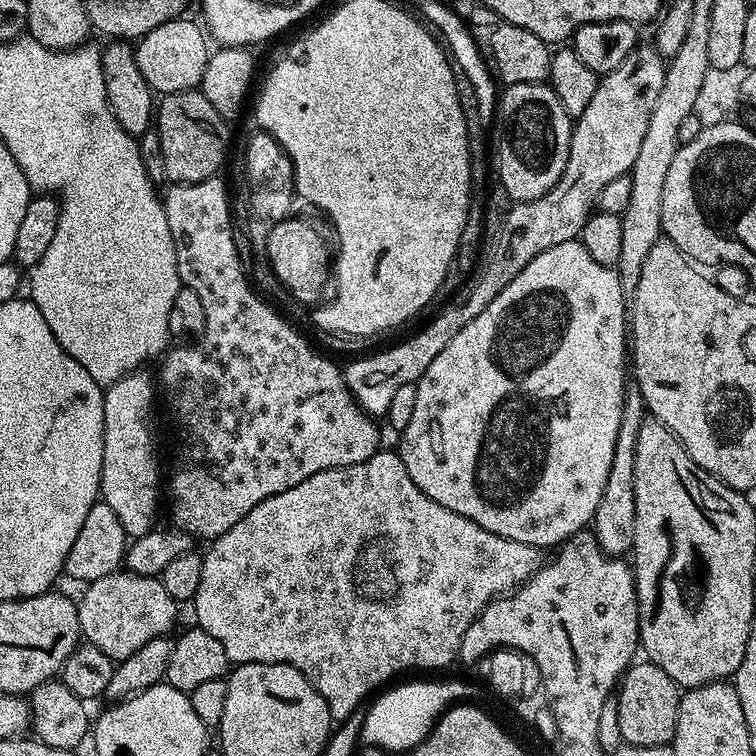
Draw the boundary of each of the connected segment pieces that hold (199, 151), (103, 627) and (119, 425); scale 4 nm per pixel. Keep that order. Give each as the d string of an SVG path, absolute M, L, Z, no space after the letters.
M199 90L170 92L161 100L154 112L154 124L160 133L165 177L172 184L197 184L217 175L228 156L229 121L220 117Z
M117 570L98 578L87 585L81 594L76 609L81 637L87 643L98 646L114 662L130 658L136 650L151 639L167 637L176 620L177 601L166 594L159 578L135 576L127 570Z
M137 370L123 376L118 382L105 389L103 400L103 462L99 499L106 506L110 506L110 510L114 510L118 522L122 522L122 530L129 538L152 531L157 523L156 507L160 504L160 496L162 500L161 489L160 492L156 489L160 484L160 464L152 434L152 406L156 388L153 375L151 378L147 372Z

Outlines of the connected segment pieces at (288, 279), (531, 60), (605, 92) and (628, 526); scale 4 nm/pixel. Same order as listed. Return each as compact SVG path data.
M290 216L274 226L267 242L269 262L284 289L293 298L308 304L322 294L332 270L332 252L328 250L318 227L312 223Z
M476 2L466 12L466 23L472 31L474 42L490 61L495 75L501 81L504 79L505 85L542 84L547 81L553 49L546 42L542 42L538 34L530 34L530 30L522 30L522 26L514 26L514 22L506 22L506 18L494 14L494 10L490 10L482 2Z
M640 42L626 62L618 66L618 70L603 73L599 77L598 90L594 90L594 98L590 98L590 106L586 106L584 113L572 125L570 154L566 158L566 170L562 170L562 178L546 194L513 203L502 222L498 238L494 238L494 244L483 253L484 277L469 290L468 297L461 304L442 309L405 344L396 344L385 352L356 360L349 368L343 369L352 397L369 416L387 417L390 398L394 398L398 386L415 384L430 362L446 350L450 338L454 338L466 322L478 318L478 314L482 314L482 310L486 310L486 306L490 306L490 302L494 302L494 298L498 298L498 294L502 294L502 290L506 290L506 286L510 286L510 282L526 270L528 263L542 254L542 250L550 250L550 246L579 237L584 223L597 207L602 190L606 190L607 184L614 182L614 178L629 175L635 166L642 138L646 137L651 111L661 93L665 71L665 57L651 43Z
M634 382L625 385L622 422L619 424L618 438L615 440L614 459L610 462L610 474L606 478L606 487L598 501L598 510L594 514L590 530L596 536L601 550L608 556L627 557L634 546L634 450L637 448L638 430L646 419L644 400L641 390Z

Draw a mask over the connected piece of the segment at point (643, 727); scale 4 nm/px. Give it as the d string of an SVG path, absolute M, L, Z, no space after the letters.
M651 662L633 663L624 673L618 684L618 691L614 698L618 702L618 730L622 730L622 741L634 746L662 746L671 745L676 733L678 710L680 709L681 689L658 665Z

